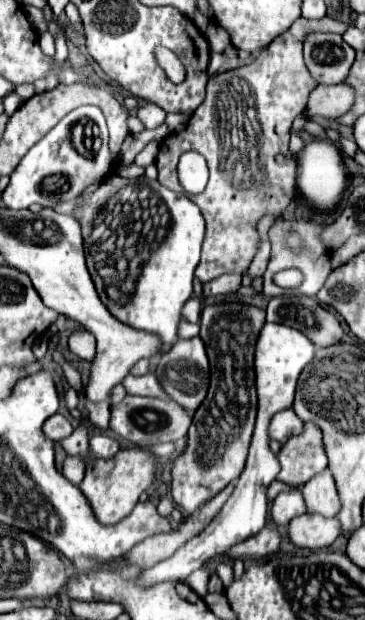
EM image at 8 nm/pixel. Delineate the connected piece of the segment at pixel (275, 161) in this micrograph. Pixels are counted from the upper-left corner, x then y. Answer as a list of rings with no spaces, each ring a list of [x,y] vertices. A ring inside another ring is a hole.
[[[324,16],[322,20],[298,18],[284,34],[274,38],[272,44],[264,48],[264,52],[260,52],[252,64],[212,76],[206,86],[206,98],[192,114],[186,130],[164,138],[160,144],[160,154],[156,158],[158,182],[170,190],[182,192],[182,186],[176,176],[176,166],[178,158],[184,152],[196,150],[208,160],[210,180],[206,190],[198,196],[188,196],[194,204],[198,204],[206,220],[202,258],[196,268],[196,278],[202,284],[226,272],[244,272],[256,252],[256,222],[264,214],[280,216],[296,194],[296,160],[288,150],[290,128],[294,118],[304,112],[308,94],[312,92],[312,88],[316,88],[316,80],[310,76],[302,60],[302,40],[308,32],[346,32],[346,24],[334,20],[332,16]],[[244,82],[248,84],[254,96],[258,122],[254,140],[246,132],[238,130],[238,124],[242,120],[238,120],[236,100],[240,102],[238,90],[244,86]],[[234,128],[238,132],[236,136],[240,142],[240,156],[236,164],[244,168],[256,166],[256,172],[250,176],[250,182],[234,184]]]

